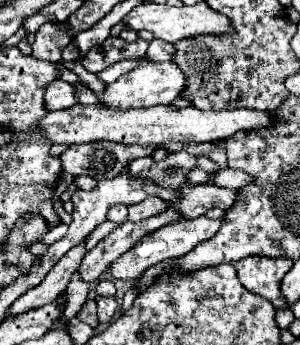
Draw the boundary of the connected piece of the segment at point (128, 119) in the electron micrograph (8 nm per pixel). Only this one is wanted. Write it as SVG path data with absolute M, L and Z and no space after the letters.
M76 104L74 108L48 112L42 120L42 136L52 144L84 144L84 142L98 142L98 140L112 140L122 144L162 144L168 140L190 140L190 142L212 142L216 138L230 138L238 130L256 130L268 128L272 124L270 112L258 110L210 110L202 112L194 106L176 108L176 106L152 106L152 108L130 108L126 112L104 108L100 104L82 106Z

